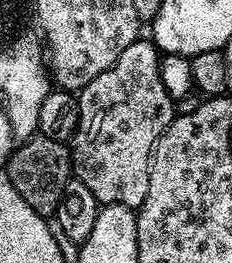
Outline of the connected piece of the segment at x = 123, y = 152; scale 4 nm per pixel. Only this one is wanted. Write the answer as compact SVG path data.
M139 38L116 58L108 70L104 70L92 82L88 82L76 96L78 108L77 127L68 140L73 175L97 198L99 205L123 204L135 210L142 207L148 194L150 158L159 135L171 124L176 115L175 101L162 82L160 52L149 39Z

